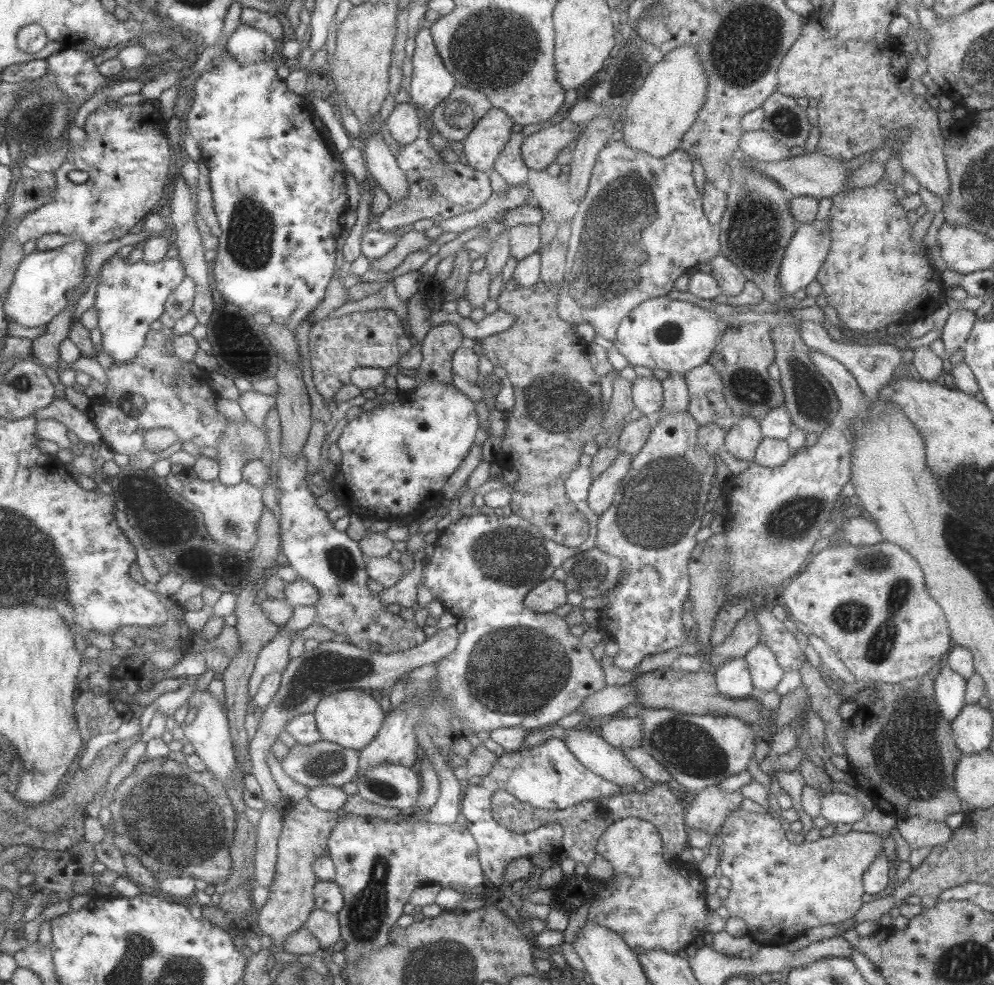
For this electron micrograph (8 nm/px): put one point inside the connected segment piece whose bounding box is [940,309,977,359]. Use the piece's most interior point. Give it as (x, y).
(956, 330)

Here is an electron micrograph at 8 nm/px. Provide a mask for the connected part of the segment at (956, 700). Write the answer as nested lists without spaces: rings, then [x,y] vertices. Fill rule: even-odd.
[[[945,665],[933,678],[933,684],[937,708],[941,712],[941,716],[950,722],[966,703],[964,699],[966,678]]]

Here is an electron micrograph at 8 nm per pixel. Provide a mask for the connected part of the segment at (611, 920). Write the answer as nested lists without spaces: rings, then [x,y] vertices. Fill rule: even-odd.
[[[634,817],[613,822],[596,841],[596,854],[601,855],[613,867],[610,881],[573,874],[561,880],[565,882],[553,886],[553,903],[565,907],[569,912],[587,904],[587,919],[616,933],[635,954],[649,949],[661,949],[675,954],[702,938],[706,932],[705,918],[708,912],[704,878],[697,874],[693,863],[682,863],[676,859],[667,862],[663,860],[661,839],[653,824]]]

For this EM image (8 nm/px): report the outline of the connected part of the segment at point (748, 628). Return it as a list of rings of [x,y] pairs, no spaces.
[[[747,611],[721,644],[711,646],[710,672],[714,672],[716,666],[725,659],[743,657],[760,642],[760,626],[754,614],[755,611]]]

